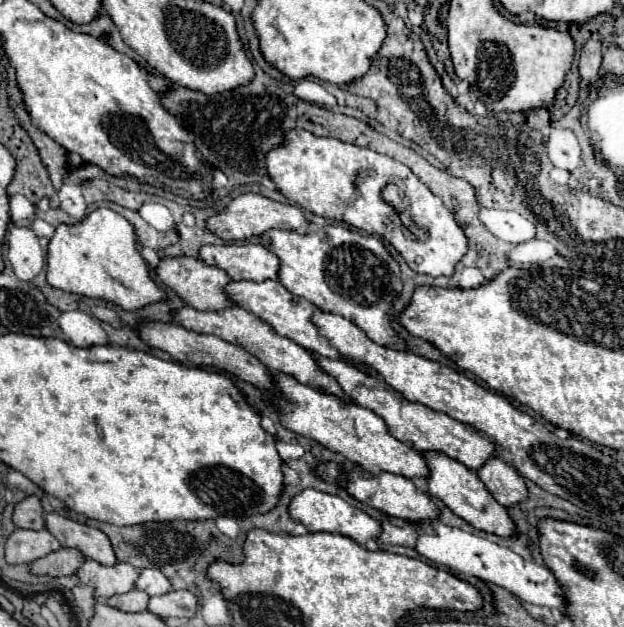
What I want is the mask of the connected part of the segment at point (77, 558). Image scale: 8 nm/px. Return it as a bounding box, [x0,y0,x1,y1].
[31,549,85,575]

